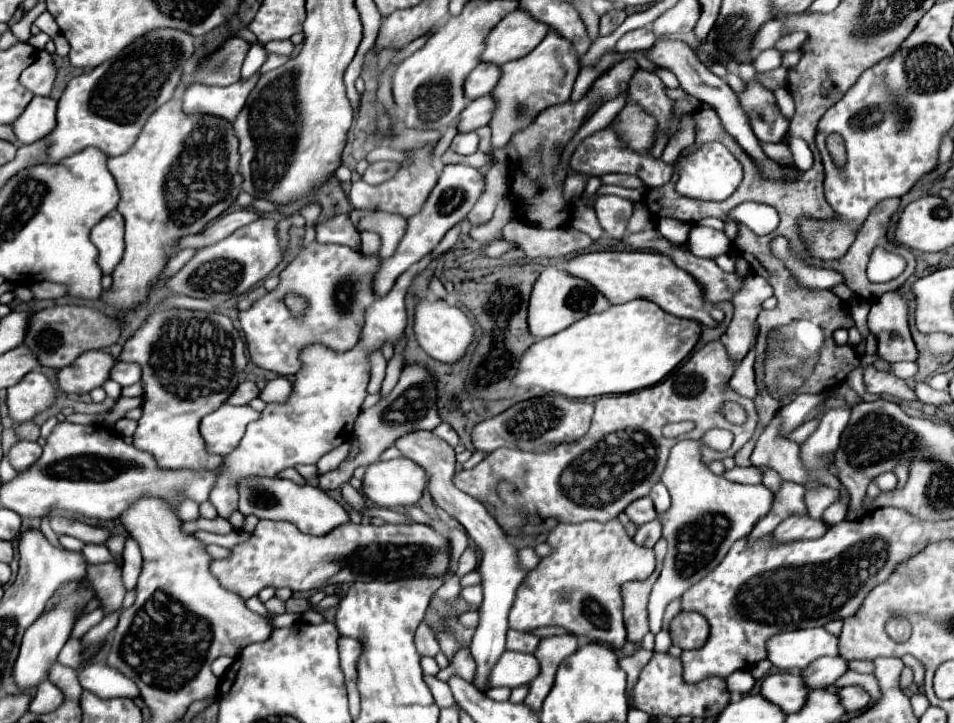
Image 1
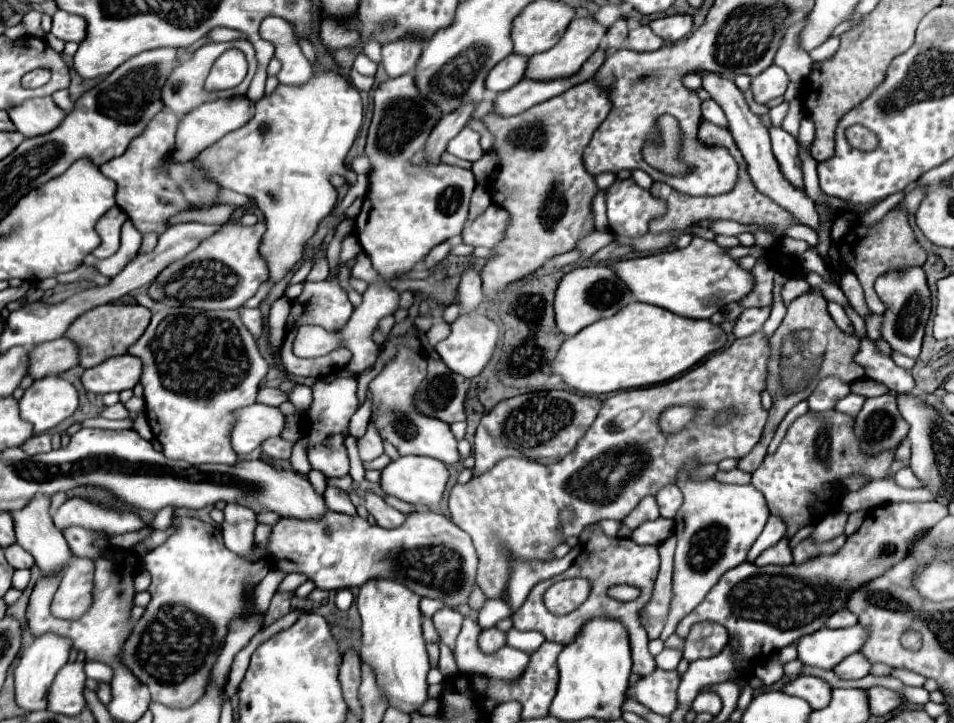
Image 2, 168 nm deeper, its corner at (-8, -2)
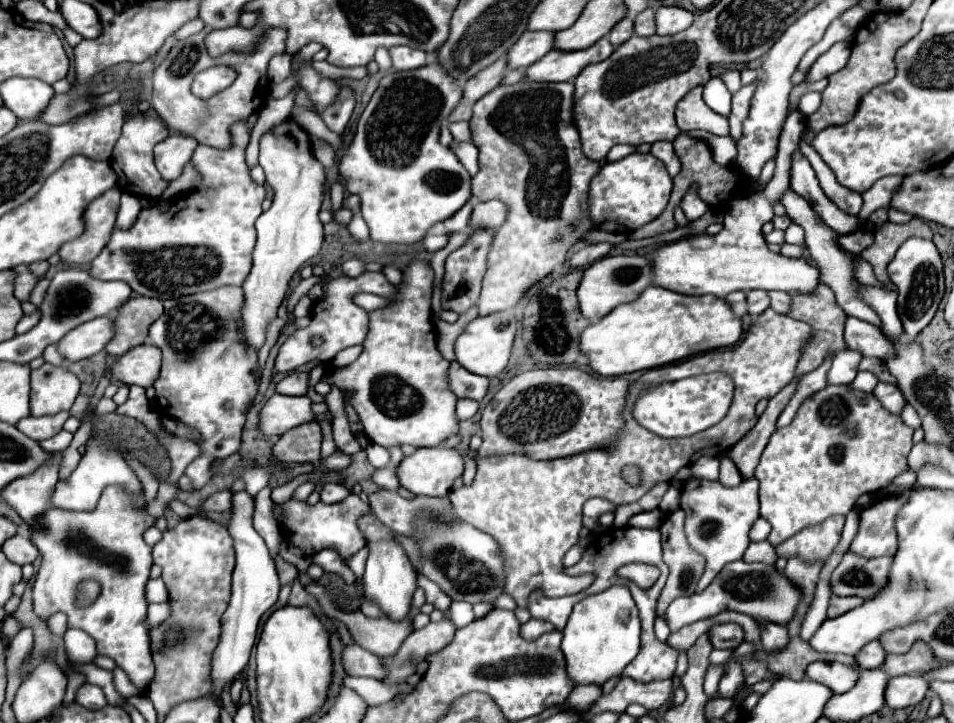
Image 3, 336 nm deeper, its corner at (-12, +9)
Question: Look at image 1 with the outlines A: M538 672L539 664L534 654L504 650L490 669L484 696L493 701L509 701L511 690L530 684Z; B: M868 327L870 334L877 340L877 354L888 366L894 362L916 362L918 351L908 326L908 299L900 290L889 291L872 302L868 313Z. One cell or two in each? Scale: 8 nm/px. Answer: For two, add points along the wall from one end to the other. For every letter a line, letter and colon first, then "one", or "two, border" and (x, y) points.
A: two, border (484, 689), (502, 686), (511, 689)
B: one

